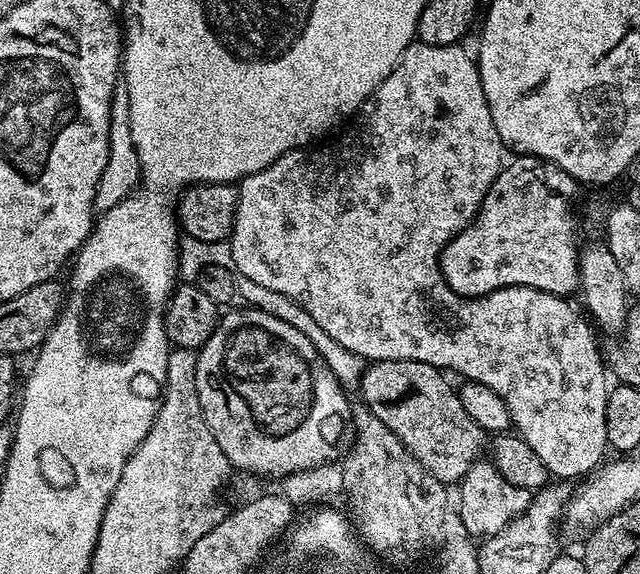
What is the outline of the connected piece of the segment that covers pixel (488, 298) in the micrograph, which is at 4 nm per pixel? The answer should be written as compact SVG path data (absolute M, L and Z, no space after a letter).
M419 41L412 42L402 53L398 65L394 65L390 77L386 77L386 81L378 85L376 92L362 104L351 122L343 128L345 131L341 139L336 139L333 143L325 142L323 145L309 145L303 149L287 151L266 169L239 180L240 196L236 206L234 229L230 236L232 267L243 278L258 281L258 285L265 289L286 293L286 297L298 301L298 305L302 305L302 309L306 309L306 313L310 313L310 317L314 317L314 321L318 321L318 325L322 325L322 329L326 329L326 333L330 333L330 337L334 337L338 345L346 345L350 353L359 355L365 361L422 361L426 365L434 365L449 372L457 371L458 374L464 375L460 377L465 380L486 385L486 389L494 389L494 393L502 397L510 413L515 434L524 439L530 449L534 449L545 472L548 470L560 479L576 479L579 475L588 477L601 466L600 458L603 457L604 451L609 450L606 437L606 401L610 390L610 375L606 370L601 348L600 351L596 348L597 332L593 324L583 315L584 320L568 304L567 298L559 295L529 287L503 287L488 295L479 295L476 299L465 299L463 295L454 293L454 289L450 289L442 277L440 255L444 252L444 246L466 225L472 223L472 218L480 212L486 193L498 177L502 166L502 144L498 129L494 129L494 121L490 117L477 60L473 56L471 59L462 48L460 45L426 45Z

